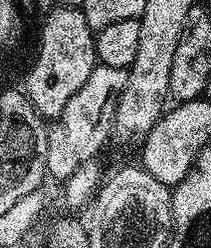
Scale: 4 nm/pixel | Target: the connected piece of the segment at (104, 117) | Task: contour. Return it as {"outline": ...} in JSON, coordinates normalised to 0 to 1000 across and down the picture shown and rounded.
{"outline":[[[460,258],[427,290],[427,310],[408,319],[408,339],[389,339],[389,355],[370,355],[370,371],[351,371],[351,387],[332,387],[332,403],[313,403],[313,435],[294,435],[294,452],[242,496],[227,528],[218,677],[232,722],[299,726],[351,710],[351,694],[370,694],[370,677],[389,677],[389,661],[431,653],[460,633],[455,617],[488,597],[493,569],[531,540],[531,488],[550,464],[550,423],[578,387],[578,363],[597,355],[602,319],[602,282]]]}

